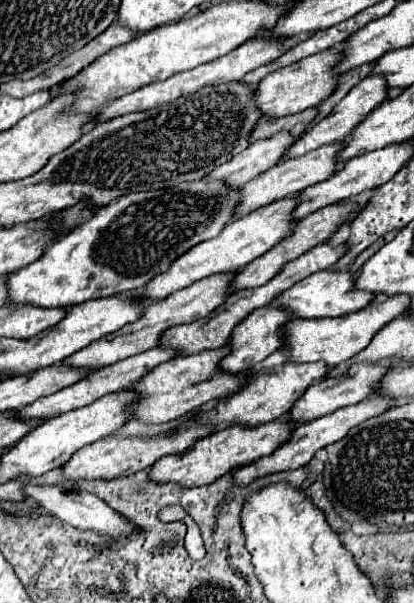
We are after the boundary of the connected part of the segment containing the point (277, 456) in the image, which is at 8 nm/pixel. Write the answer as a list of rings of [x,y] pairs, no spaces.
[[[372,396],[372,398],[366,398],[364,402],[358,402],[358,404],[352,404],[352,406],[346,406],[346,408],[340,408],[336,410],[334,414],[330,416],[322,416],[322,418],[316,418],[308,424],[298,424],[294,426],[292,434],[290,434],[290,440],[286,440],[282,446],[278,446],[276,452],[272,452],[270,456],[264,456],[260,460],[254,460],[252,464],[248,466],[242,466],[240,470],[234,472],[234,482],[236,486],[248,486],[252,484],[256,478],[262,478],[262,476],[268,476],[268,474],[274,474],[274,472],[282,472],[282,470],[296,470],[300,466],[306,466],[310,462],[310,458],[314,456],[316,450],[320,448],[326,448],[328,444],[334,444],[338,442],[340,438],[344,438],[348,434],[350,428],[354,428],[356,424],[368,420],[368,418],[374,418],[382,412],[386,412],[388,408],[392,406],[392,400],[386,400],[382,396]]]

